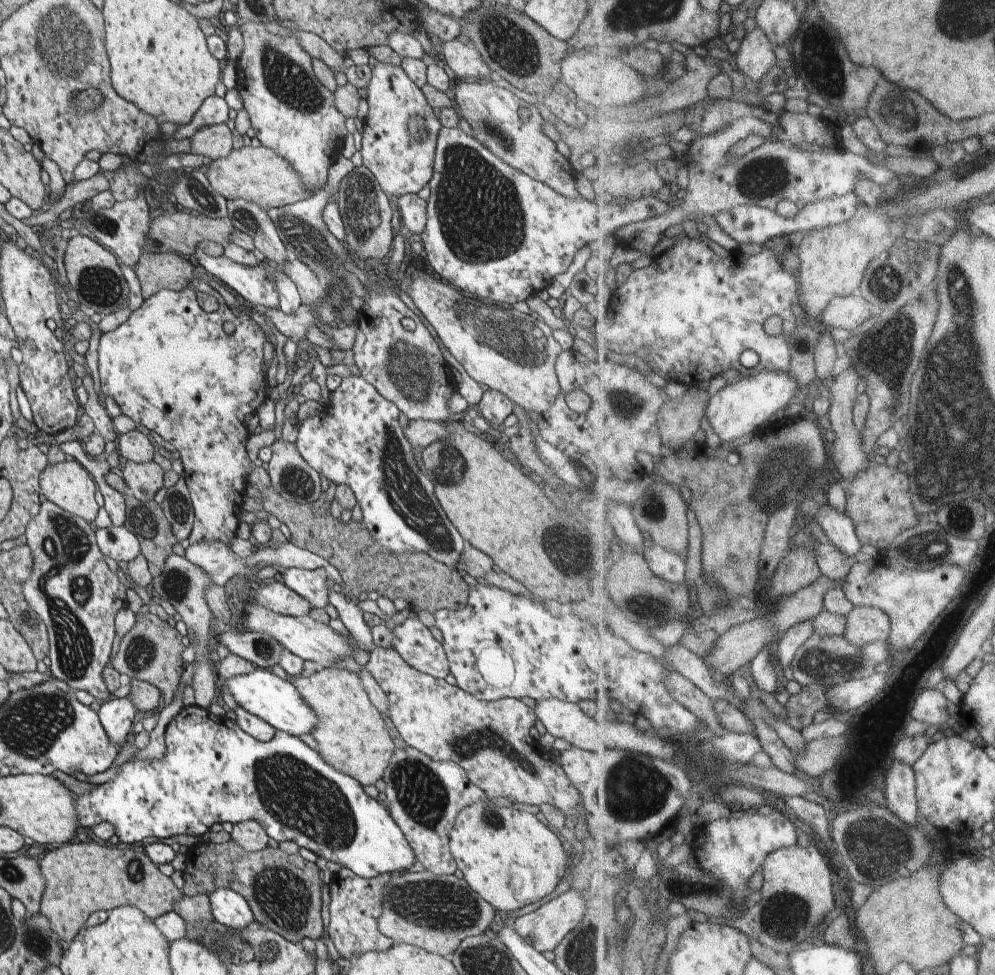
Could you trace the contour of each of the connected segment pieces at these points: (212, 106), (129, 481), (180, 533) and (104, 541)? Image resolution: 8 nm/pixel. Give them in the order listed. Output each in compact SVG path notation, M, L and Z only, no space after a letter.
M217 95L209 96L202 106L194 113L192 120L187 125L181 126L174 132L172 138L183 139L186 137L193 137L200 128L206 126L218 126L224 124L228 120L228 104L224 97Z
M153 460L146 463L127 461L119 472L128 486L129 494L142 502L154 500L156 492L163 486L164 472Z
M183 476L179 478L174 486L166 490L166 497L161 503L161 507L164 516L166 516L166 520L168 520L172 527L172 532L174 532L174 536L176 536L176 540L181 542L186 540L186 538L189 538L190 533L192 532L195 514L191 504L191 494L189 493L186 479Z
M110 526L95 531L97 547L105 558L112 558L114 562L128 562L140 556L141 548L138 537L128 528Z

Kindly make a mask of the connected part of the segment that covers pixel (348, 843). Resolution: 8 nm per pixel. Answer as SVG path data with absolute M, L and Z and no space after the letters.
M191 705L182 707L180 713L168 723L165 744L166 754L162 760L134 758L132 762L123 762L114 780L108 780L96 786L96 790L74 798L78 808L78 824L94 827L100 822L108 822L114 826L114 834L122 842L134 844L144 838L164 840L178 834L204 838L212 824L238 824L253 820L276 842L291 840L300 848L308 848L316 856L332 860L363 879L419 868L414 851L388 809L366 794L358 780L329 766L316 750L299 737L278 730L272 740L262 742L244 732L238 723Z

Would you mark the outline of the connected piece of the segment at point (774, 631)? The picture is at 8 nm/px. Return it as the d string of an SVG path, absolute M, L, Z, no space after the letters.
M824 575L818 582L812 584L808 588L802 589L798 594L789 598L783 598L780 601L778 612L773 615L765 616L756 620L756 622L747 622L746 624L737 624L728 632L721 635L714 652L710 652L708 656L704 656L707 664L710 664L717 671L717 675L729 679L734 676L742 666L751 664L754 659L758 658L758 654L766 648L766 646L776 647L781 638L794 626L806 620L817 619L826 606L826 596L830 590L834 590L838 586L843 586L843 582L836 582L832 578Z

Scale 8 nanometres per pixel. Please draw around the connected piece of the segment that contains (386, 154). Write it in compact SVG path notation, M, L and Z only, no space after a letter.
M377 61L371 72L370 84L366 86L368 116L363 122L360 148L363 165L374 174L376 182L388 196L418 194L433 175L440 122L428 104L423 88L416 86L400 65Z

